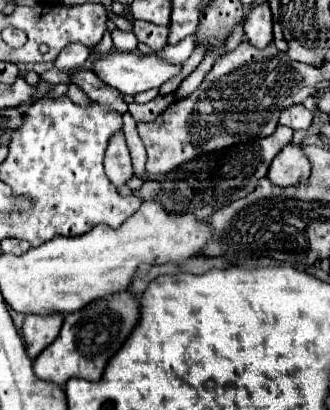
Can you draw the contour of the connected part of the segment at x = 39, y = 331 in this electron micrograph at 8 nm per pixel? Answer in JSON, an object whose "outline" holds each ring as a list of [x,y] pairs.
{"outline":[[[50,313],[50,315],[26,315],[22,325],[22,335],[26,339],[26,349],[30,359],[36,359],[42,349],[46,349],[60,333],[64,315]]]}

